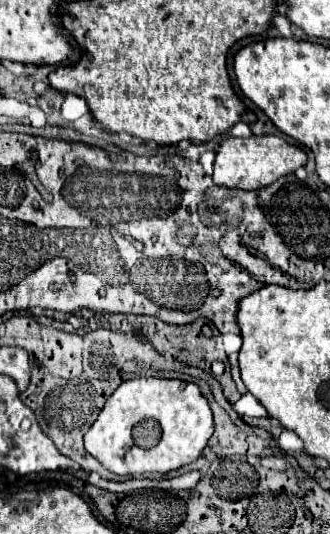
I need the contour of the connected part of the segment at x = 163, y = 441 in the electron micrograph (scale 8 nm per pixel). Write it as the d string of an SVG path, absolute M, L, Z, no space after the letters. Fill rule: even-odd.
M139 377L121 383L105 401L97 421L85 433L85 449L117 475L169 473L201 455L213 435L213 415L195 383Z

